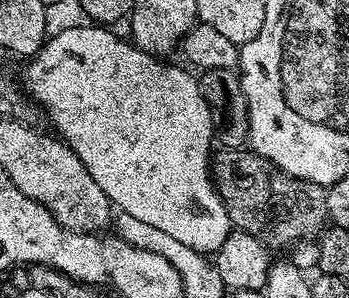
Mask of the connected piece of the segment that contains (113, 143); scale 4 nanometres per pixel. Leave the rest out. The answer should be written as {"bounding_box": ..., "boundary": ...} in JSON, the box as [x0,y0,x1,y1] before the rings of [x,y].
{"bounding_box":[24,25,232,256],"boundary":[[[87,25],[49,36],[41,49],[27,62],[30,64],[26,67],[24,90],[42,108],[48,123],[50,119],[51,125],[55,127],[53,130],[74,150],[76,157],[84,161],[84,169],[92,173],[92,181],[96,181],[96,185],[104,189],[104,193],[118,211],[129,213],[131,217],[136,217],[147,225],[154,226],[155,229],[163,230],[174,240],[188,245],[188,249],[196,249],[205,256],[216,253],[220,245],[224,245],[224,241],[230,236],[232,226],[228,213],[225,212],[224,201],[218,195],[214,180],[211,178],[212,148],[216,143],[216,116],[204,101],[201,82],[195,76],[193,79],[189,75],[191,72],[185,66],[173,67],[170,63],[161,63],[157,59],[159,57],[157,54],[135,45],[129,38],[117,39],[110,31],[113,30],[106,25]]]}

